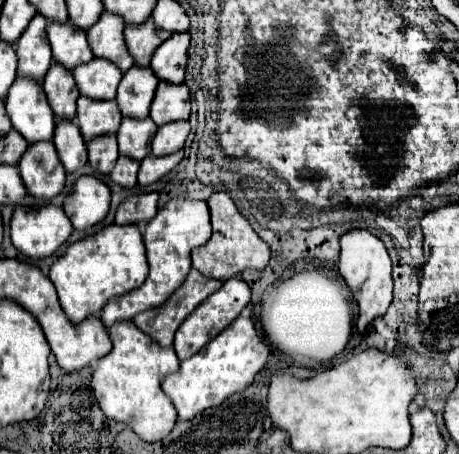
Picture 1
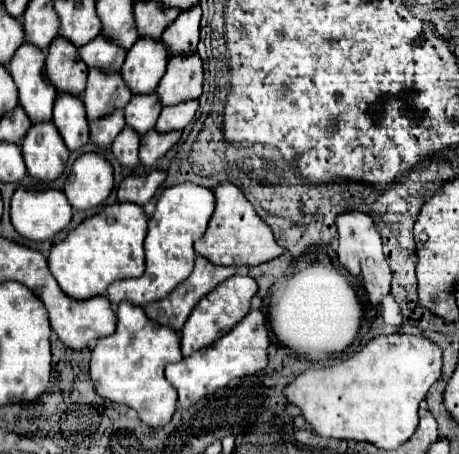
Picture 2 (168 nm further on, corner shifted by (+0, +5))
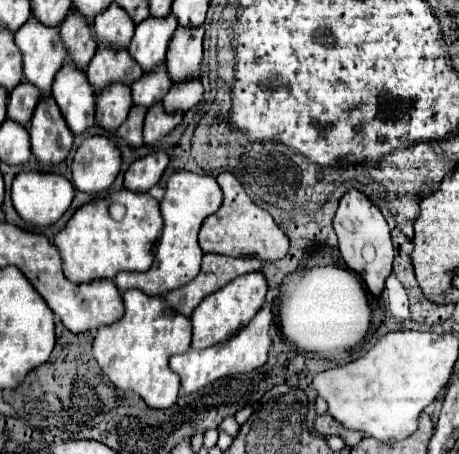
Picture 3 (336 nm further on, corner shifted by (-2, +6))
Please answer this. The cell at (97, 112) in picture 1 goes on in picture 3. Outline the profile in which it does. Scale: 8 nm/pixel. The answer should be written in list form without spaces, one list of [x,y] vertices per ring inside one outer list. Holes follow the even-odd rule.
[[[99,46],[87,66],[87,78],[95,92],[101,92],[101,88],[111,82],[133,84],[141,74],[143,70],[139,70],[139,64],[127,54],[127,50],[107,50],[107,46]]]

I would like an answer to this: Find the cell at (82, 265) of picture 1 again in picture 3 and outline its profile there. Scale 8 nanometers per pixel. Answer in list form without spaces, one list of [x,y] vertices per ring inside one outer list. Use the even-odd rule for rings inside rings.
[[[121,188],[115,196],[83,204],[55,236],[55,246],[61,252],[63,272],[71,282],[91,282],[101,278],[113,280],[121,270],[145,272],[151,266],[161,230],[163,218],[159,202],[149,192]]]

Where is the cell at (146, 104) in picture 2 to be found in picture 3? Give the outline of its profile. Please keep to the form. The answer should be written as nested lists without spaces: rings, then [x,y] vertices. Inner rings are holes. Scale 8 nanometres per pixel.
[[[163,64],[159,66],[159,70],[155,70],[155,74],[143,74],[143,78],[139,78],[135,86],[131,86],[133,102],[137,106],[151,108],[157,100],[163,100],[169,88],[171,88],[171,78],[167,74],[167,64]]]

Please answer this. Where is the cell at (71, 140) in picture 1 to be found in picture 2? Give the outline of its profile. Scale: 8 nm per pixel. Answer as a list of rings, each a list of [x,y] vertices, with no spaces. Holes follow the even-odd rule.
[[[59,95],[53,107],[53,123],[69,151],[77,151],[89,141],[89,123],[85,119],[85,107],[79,97]]]

